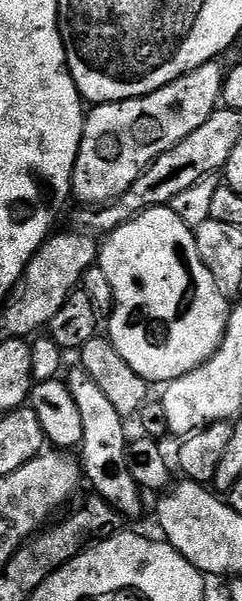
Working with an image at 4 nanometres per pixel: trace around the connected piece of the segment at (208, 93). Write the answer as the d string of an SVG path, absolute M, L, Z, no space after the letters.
M213 61L196 71L187 71L170 85L137 99L95 106L85 118L72 174L71 196L84 207L115 202L157 157L194 133L194 129L221 106L220 94L226 74L222 64Z

